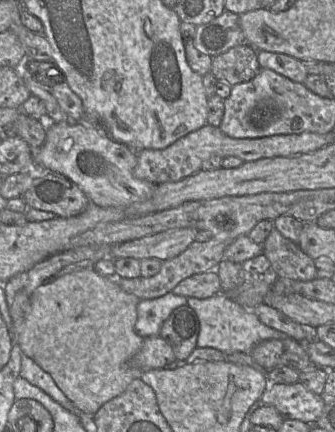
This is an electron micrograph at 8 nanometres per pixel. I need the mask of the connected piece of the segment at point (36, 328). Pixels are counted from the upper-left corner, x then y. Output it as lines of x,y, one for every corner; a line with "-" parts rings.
94,268
82,269
63,275
48,284
38,287
32,294
29,303
29,313
18,337
18,344
25,355
33,359
52,376
58,387
80,411
94,416
105,403
123,394
132,381
136,379
135,373
130,368
130,360
140,350
144,341
144,338
139,336
135,331
139,302
140,299
138,297
125,292
120,287
115,277
102,276

